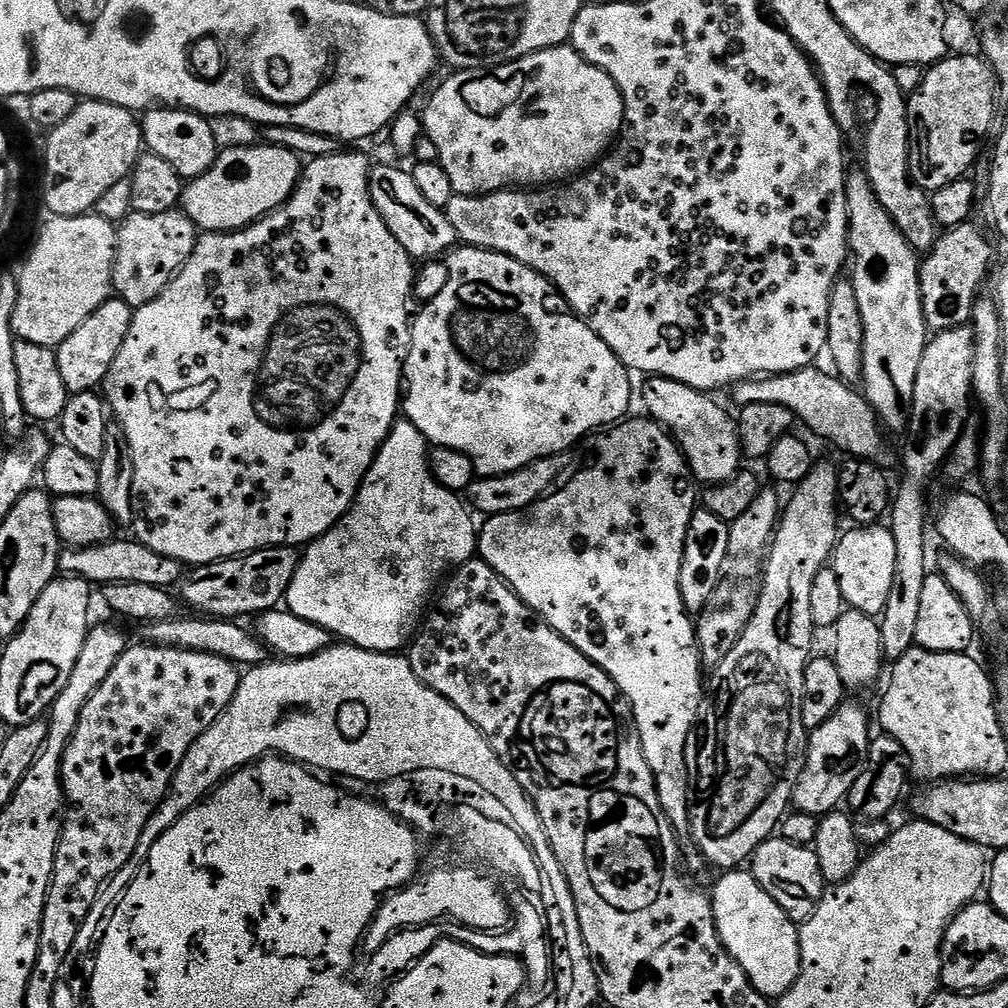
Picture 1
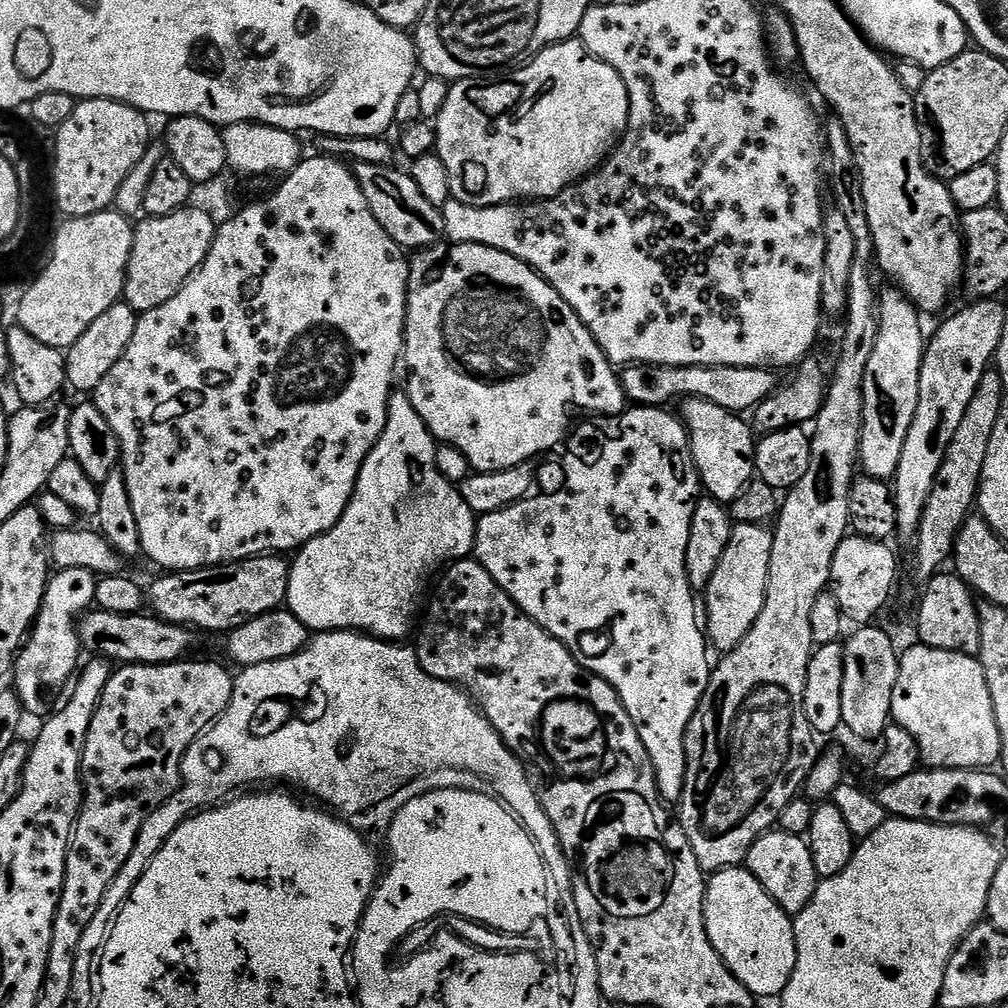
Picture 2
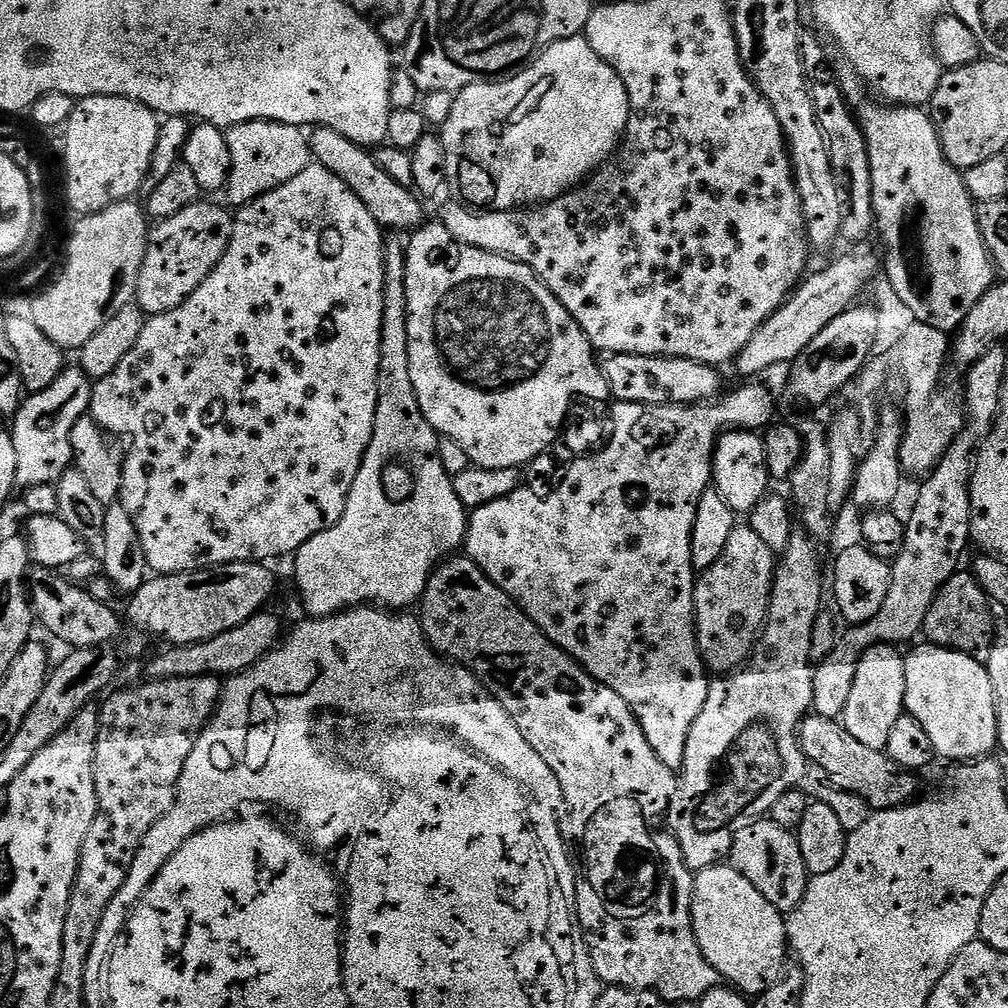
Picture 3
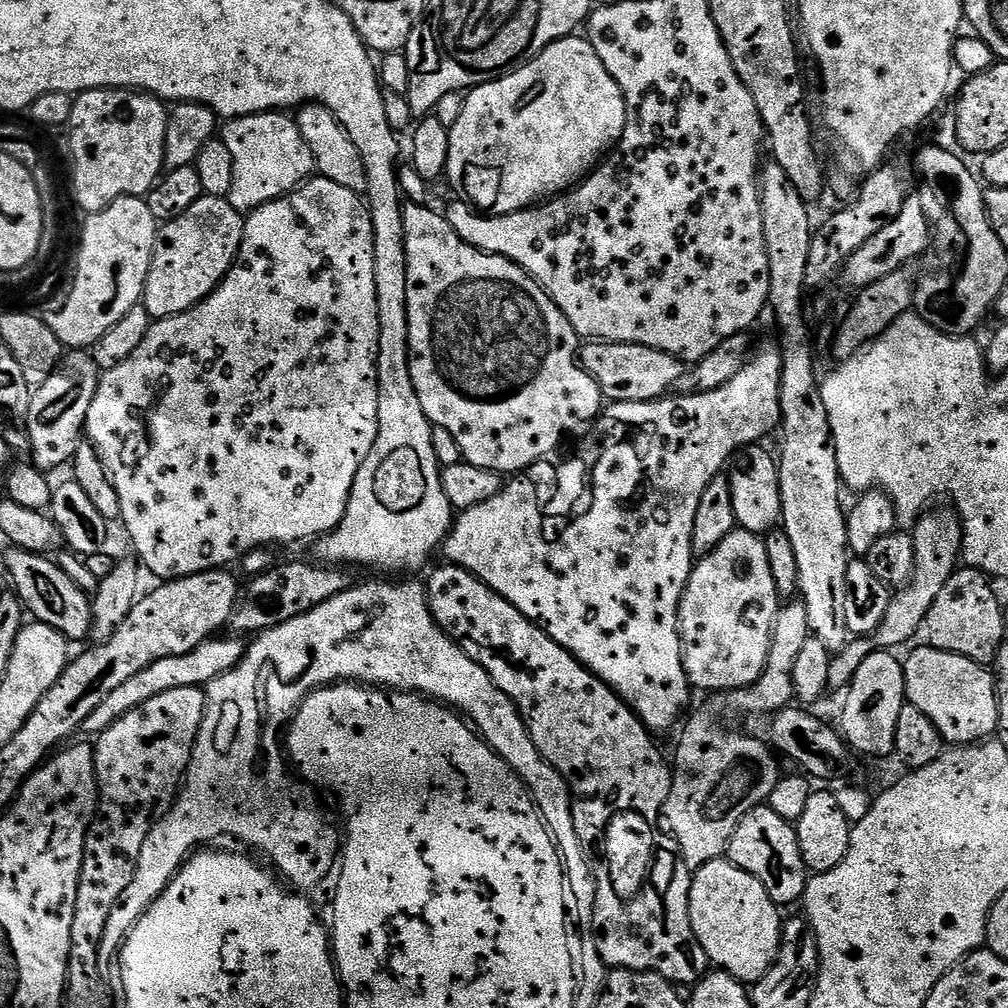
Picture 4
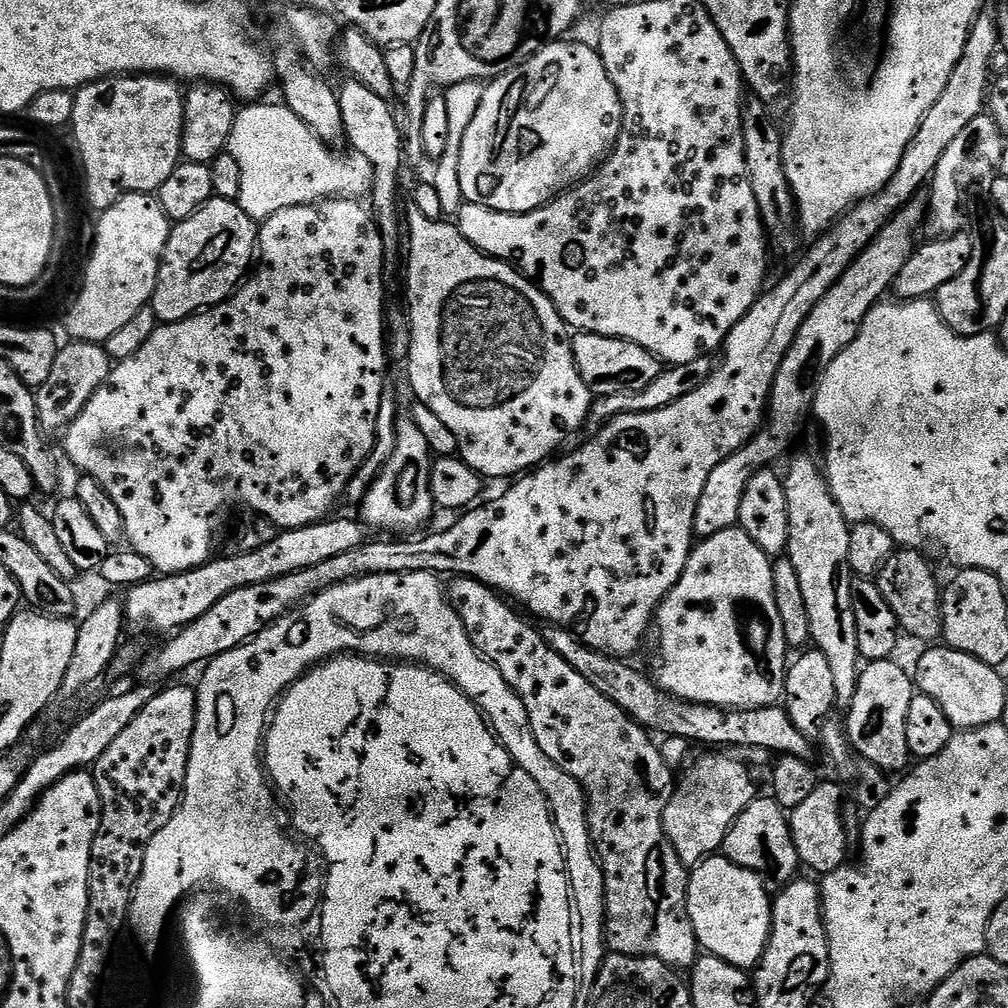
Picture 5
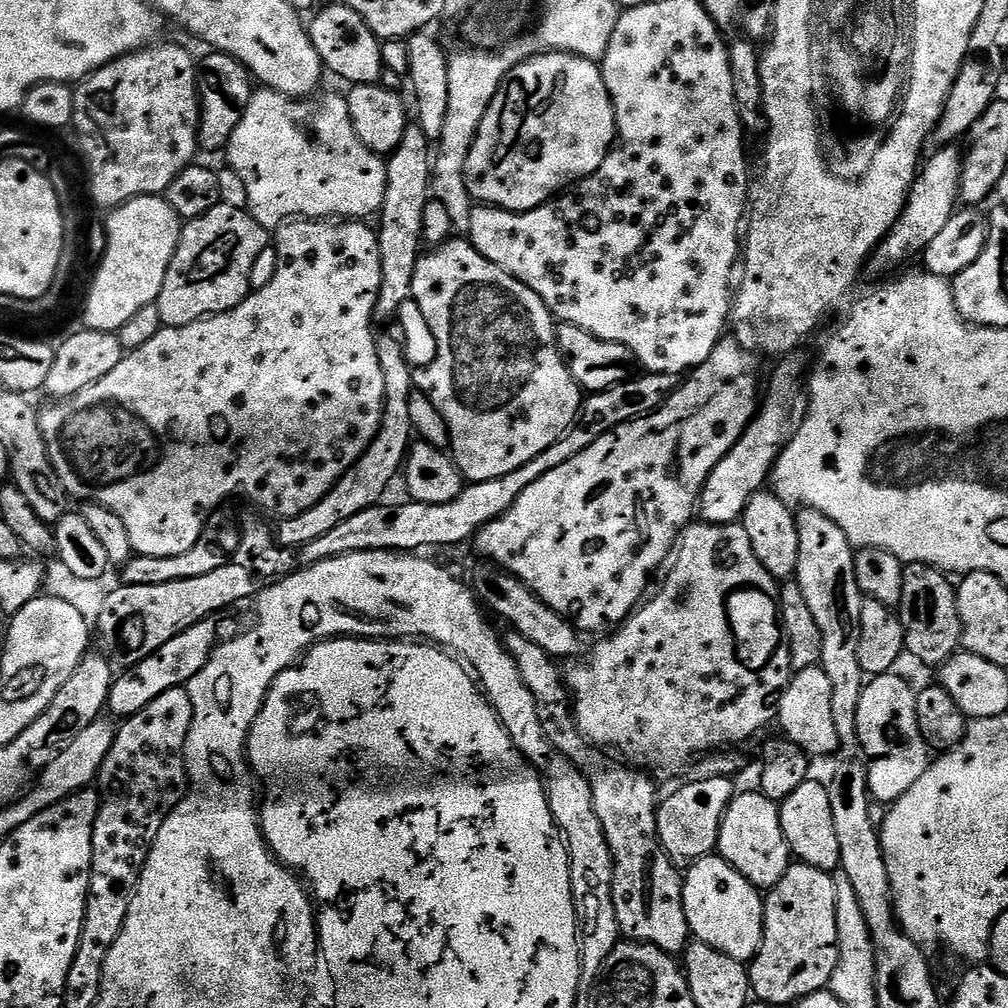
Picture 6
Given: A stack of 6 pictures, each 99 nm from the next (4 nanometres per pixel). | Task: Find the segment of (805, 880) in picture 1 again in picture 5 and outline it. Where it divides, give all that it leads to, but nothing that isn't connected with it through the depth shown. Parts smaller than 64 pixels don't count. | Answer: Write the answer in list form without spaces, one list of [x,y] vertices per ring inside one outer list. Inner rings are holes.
[[[771,798],[751,800],[740,817],[730,826],[724,839],[723,855],[746,870],[756,872],[765,885],[779,890],[791,880],[797,879],[796,868],[801,867],[794,846],[792,825],[785,809]]]

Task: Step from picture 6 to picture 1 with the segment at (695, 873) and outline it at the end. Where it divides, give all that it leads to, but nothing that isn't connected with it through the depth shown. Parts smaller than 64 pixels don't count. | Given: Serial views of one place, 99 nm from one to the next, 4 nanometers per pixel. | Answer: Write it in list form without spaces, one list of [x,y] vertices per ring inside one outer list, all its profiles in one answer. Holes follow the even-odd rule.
[[[728,870],[710,888],[714,922],[724,948],[746,970],[746,978],[763,996],[782,998],[800,973],[800,933],[790,917],[758,886],[748,870]]]

